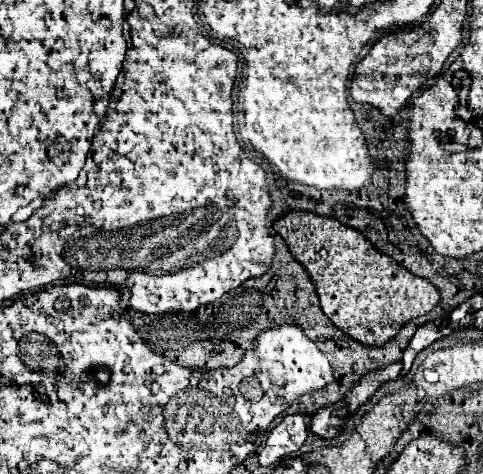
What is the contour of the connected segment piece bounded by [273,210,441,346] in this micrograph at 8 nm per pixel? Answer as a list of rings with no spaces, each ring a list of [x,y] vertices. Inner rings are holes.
[[[289,210],[283,218],[275,222],[275,232],[287,242],[289,250],[293,256],[307,268],[311,280],[317,286],[317,294],[321,300],[321,308],[325,316],[347,336],[353,340],[365,344],[365,346],[383,346],[391,338],[399,334],[399,330],[413,318],[419,318],[427,312],[431,312],[439,304],[439,292],[429,280],[419,278],[411,274],[409,270],[401,268],[393,258],[377,252],[373,244],[355,228],[343,226],[335,218],[327,216],[317,216],[311,212],[301,212],[301,210]]]

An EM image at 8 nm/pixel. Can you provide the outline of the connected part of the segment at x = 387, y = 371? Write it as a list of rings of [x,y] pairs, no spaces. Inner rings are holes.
[[[391,364],[389,368],[383,368],[383,372],[365,374],[365,376],[359,380],[359,384],[349,392],[349,396],[345,398],[345,402],[347,402],[347,412],[349,412],[349,414],[355,414],[357,408],[359,408],[361,404],[365,404],[365,402],[381,388],[381,384],[385,384],[385,382],[389,382],[389,380],[397,380],[399,372],[401,372],[401,364]]]

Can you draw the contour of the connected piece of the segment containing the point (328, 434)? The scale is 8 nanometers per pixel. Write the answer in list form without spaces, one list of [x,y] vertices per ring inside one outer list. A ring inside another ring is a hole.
[[[333,406],[321,408],[311,422],[311,432],[323,440],[331,440],[339,434],[339,418],[333,416]]]

